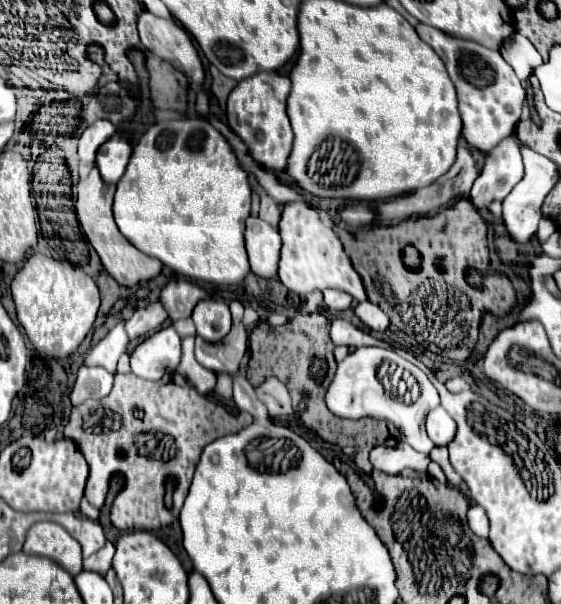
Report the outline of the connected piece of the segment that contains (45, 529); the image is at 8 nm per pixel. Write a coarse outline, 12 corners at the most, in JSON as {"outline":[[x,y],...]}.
{"outline":[[34,523],[22,551],[54,559],[72,577],[80,545],[58,523]]}

